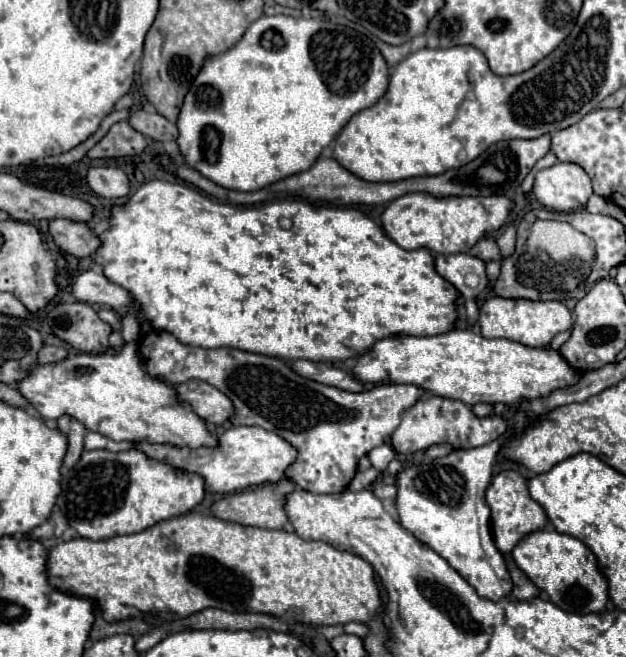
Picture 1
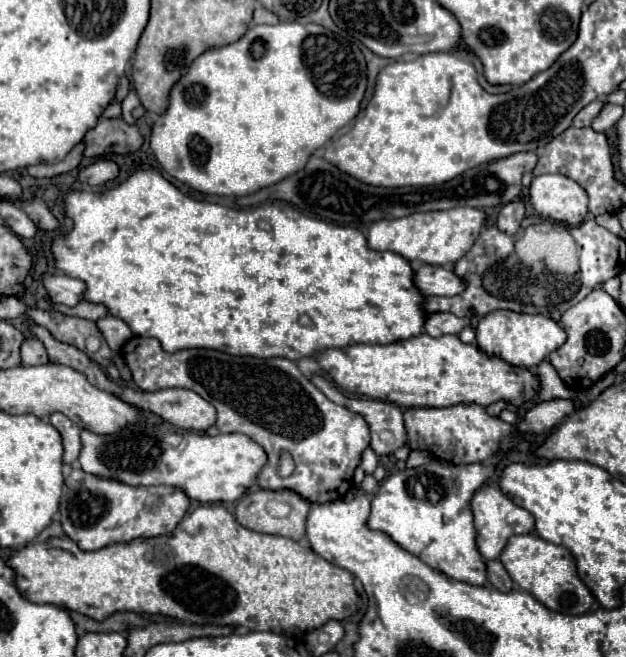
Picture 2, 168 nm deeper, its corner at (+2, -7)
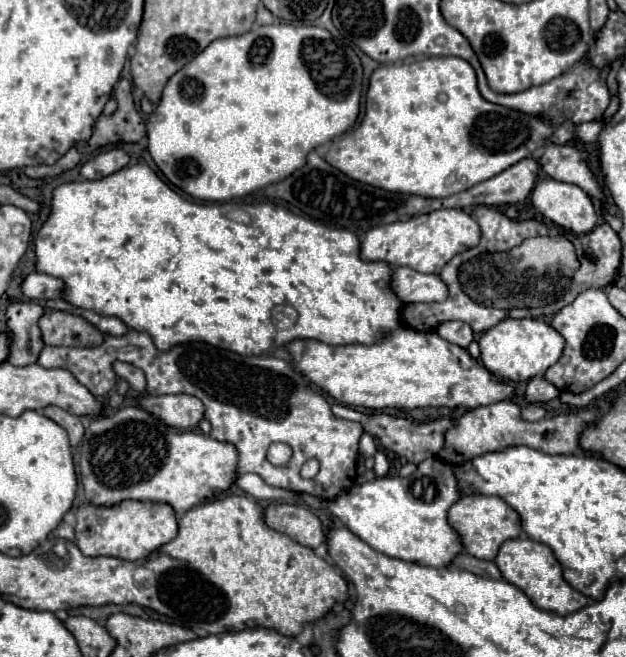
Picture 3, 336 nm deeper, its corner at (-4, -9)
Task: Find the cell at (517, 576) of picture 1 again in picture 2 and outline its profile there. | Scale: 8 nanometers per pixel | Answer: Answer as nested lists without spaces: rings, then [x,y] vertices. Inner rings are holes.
[[[500,560],[488,562],[488,582],[490,582],[494,588],[498,588],[500,592],[510,592],[510,590],[514,590],[514,582],[512,582],[512,578],[508,576],[508,572],[506,572],[506,568],[504,568],[504,564],[502,564]]]

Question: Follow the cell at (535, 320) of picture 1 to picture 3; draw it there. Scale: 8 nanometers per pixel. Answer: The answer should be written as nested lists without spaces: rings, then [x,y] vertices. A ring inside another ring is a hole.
[[[506,318],[498,326],[490,328],[478,344],[484,368],[504,382],[526,382],[534,376],[542,376],[560,358],[564,350],[564,338],[550,324],[534,318]]]

